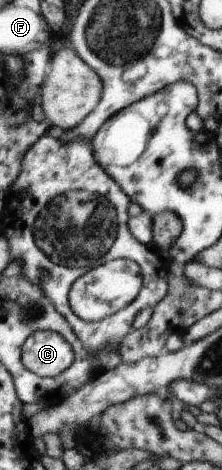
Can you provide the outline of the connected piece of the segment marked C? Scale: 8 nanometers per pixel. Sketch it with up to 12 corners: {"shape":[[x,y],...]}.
{"shape":[[35,331],[22,347],[24,367],[58,377],[74,348],[55,331]]}

